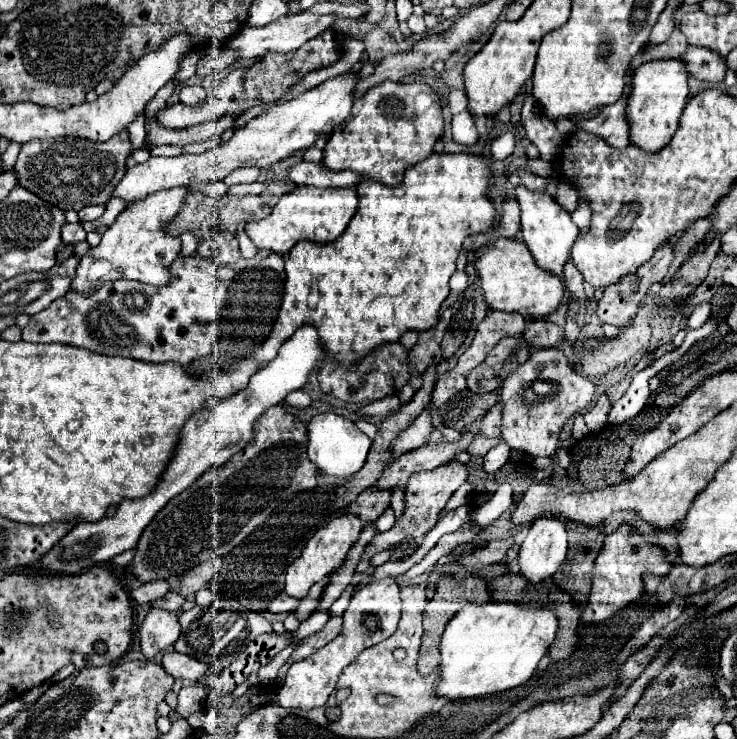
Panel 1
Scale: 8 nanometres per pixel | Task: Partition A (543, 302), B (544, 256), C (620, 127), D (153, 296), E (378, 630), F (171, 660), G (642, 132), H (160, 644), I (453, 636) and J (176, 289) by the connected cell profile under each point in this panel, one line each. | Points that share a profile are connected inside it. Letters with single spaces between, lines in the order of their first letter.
A
B
C
D J
E
F
G
H
I

